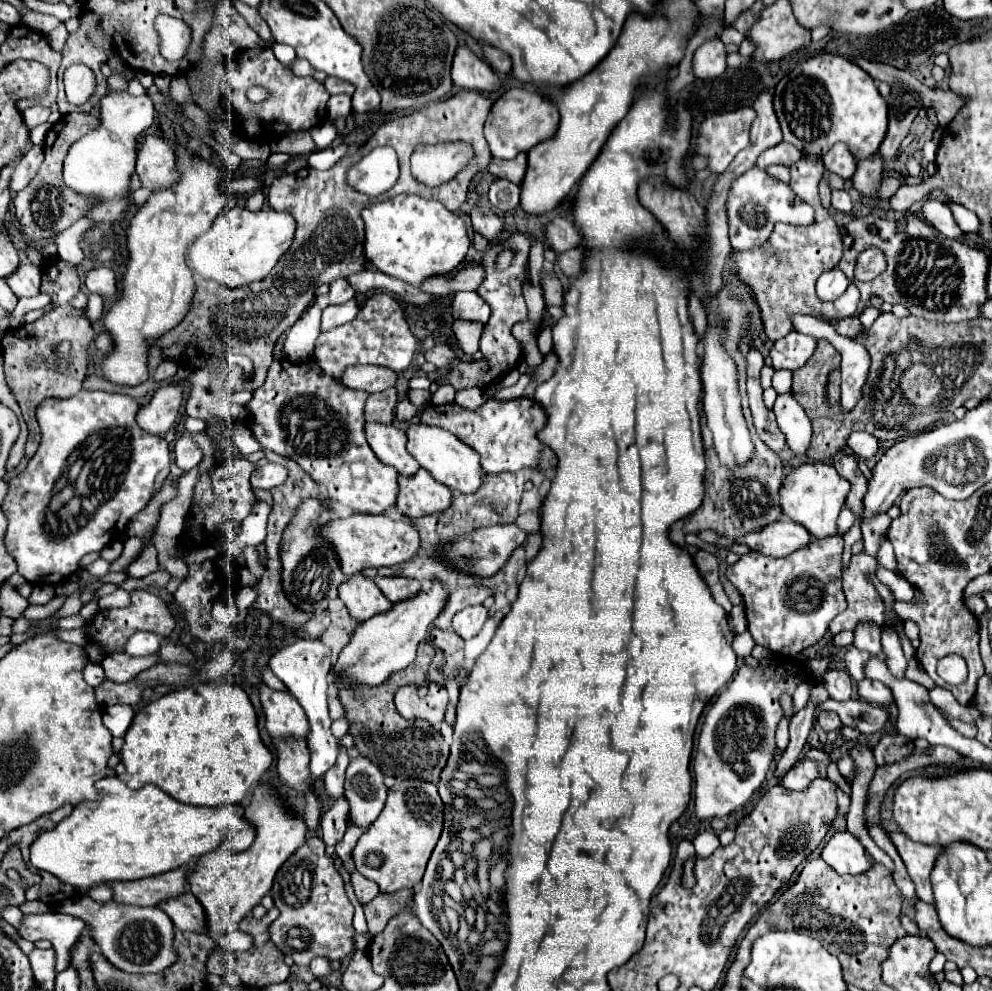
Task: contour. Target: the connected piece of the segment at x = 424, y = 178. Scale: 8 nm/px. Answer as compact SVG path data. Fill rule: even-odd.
M467 143L417 145L411 155L411 175L423 185L435 187L453 179L473 157L473 147Z

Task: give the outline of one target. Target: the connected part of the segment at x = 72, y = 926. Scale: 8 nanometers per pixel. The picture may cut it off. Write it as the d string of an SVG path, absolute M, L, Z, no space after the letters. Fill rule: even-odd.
M43 913L43 915L23 915L17 933L27 941L49 939L55 949L55 971L61 973L69 967L69 949L81 935L81 919L63 913Z

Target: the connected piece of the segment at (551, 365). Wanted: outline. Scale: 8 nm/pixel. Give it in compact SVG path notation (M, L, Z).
M550 353L547 357L544 357L543 361L537 365L537 367L527 367L525 369L525 373L533 379L527 387L525 387L525 391L523 391L523 397L527 397L527 399L533 399L533 395L535 395L535 389L541 385L541 383L545 383L548 379L551 379L553 373L555 372L556 366L558 363L558 359L555 354Z

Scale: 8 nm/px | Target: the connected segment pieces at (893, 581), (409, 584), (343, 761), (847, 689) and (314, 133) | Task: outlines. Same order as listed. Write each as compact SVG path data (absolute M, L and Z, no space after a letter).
M879 567L877 579L891 589L895 601L909 601L909 599L913 599L913 595L915 595L915 589L911 587L911 583L909 583L907 579L901 579L901 575L897 575L897 573L893 573L893 571L887 571L887 569Z
M375 577L375 585L391 603L411 599L417 593L429 589L429 583L417 583L415 579L401 579L401 577Z
M339 747L337 763L325 773L325 789L327 789L327 793L333 799L343 795L343 783L345 783L345 769L347 769L347 765L349 765L347 747Z
M829 669L823 677L817 679L817 683L821 683L831 699L835 701L847 701L851 697L851 679L849 679L849 673L847 671L841 671L841 669Z
M325 121L323 125L317 125L317 127L311 129L311 137L313 137L313 141L315 141L316 148L322 150L329 147L333 141L335 141L337 129L335 129L333 123Z

